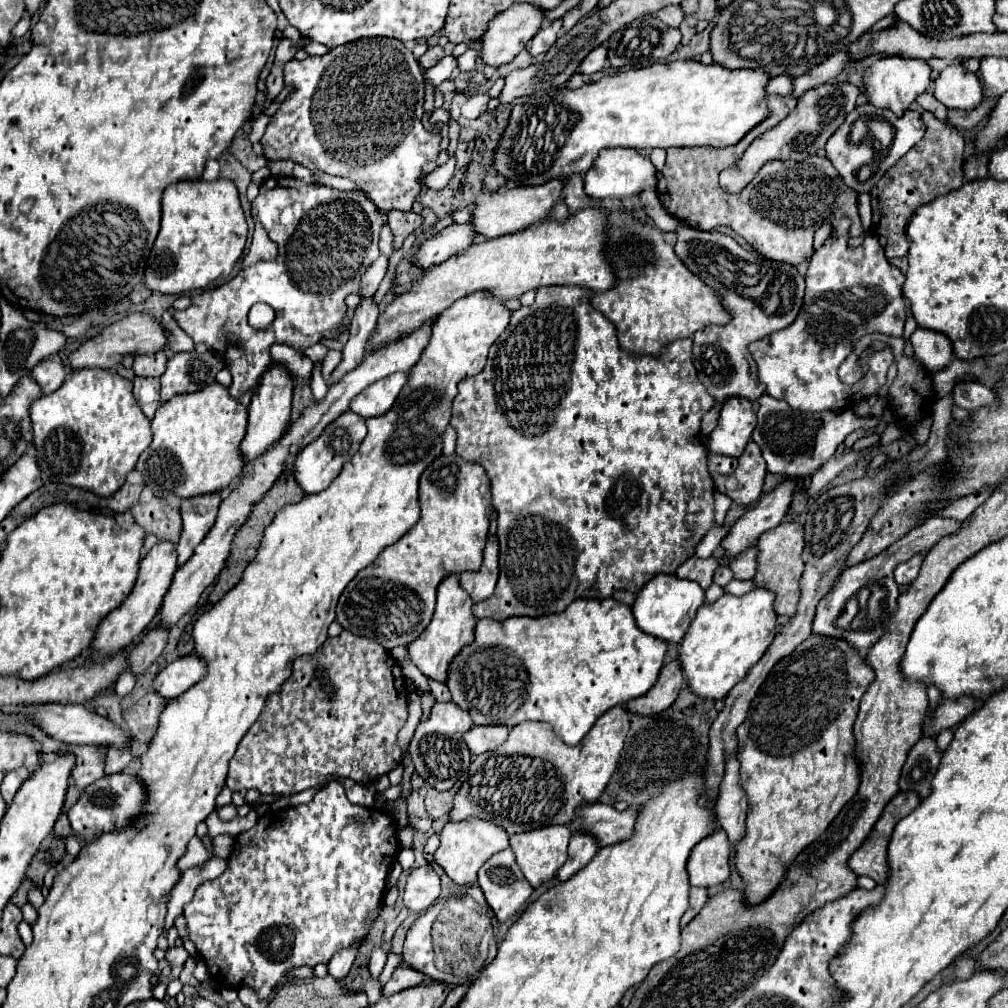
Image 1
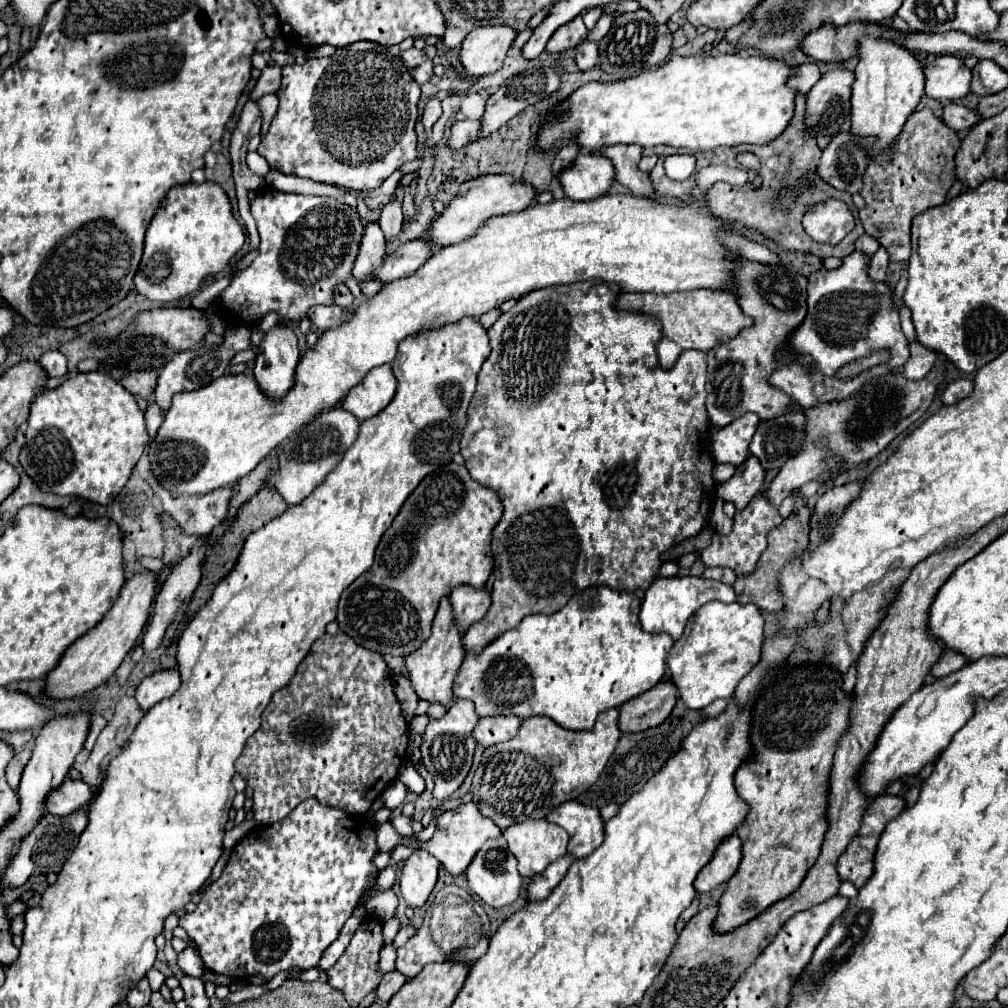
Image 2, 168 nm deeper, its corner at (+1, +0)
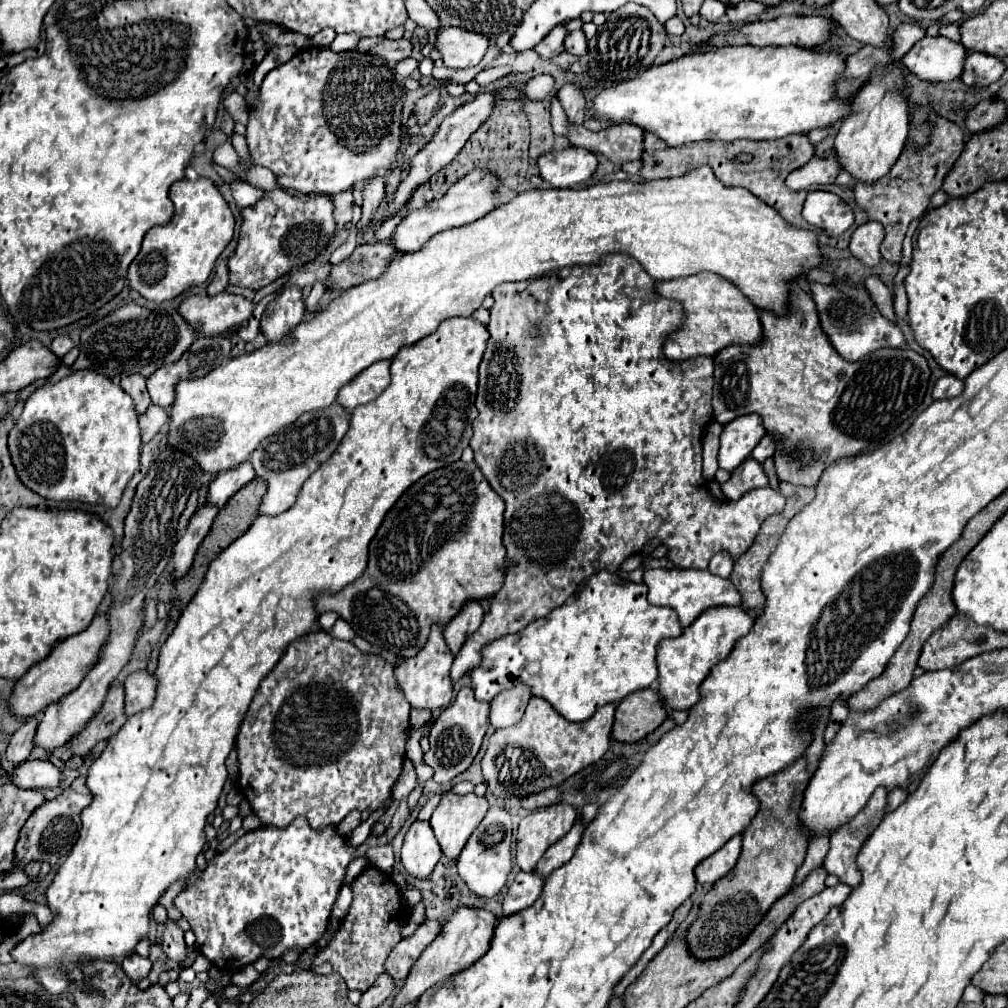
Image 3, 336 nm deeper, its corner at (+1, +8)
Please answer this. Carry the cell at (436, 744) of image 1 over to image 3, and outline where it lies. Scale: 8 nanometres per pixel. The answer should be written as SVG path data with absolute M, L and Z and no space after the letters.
M461 687L455 701L447 709L443 709L441 715L435 719L433 729L429 733L431 749L423 755L423 759L435 771L433 781L449 783L453 777L457 777L471 765L471 761L475 759L475 755L481 747L487 725L489 725L487 715L489 715L489 703L477 701L471 687Z

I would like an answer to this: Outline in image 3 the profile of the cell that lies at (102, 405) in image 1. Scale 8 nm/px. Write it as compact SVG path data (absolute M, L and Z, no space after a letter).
M73 371L57 383L45 383L25 401L23 413L9 433L9 453L19 479L37 495L57 501L103 503L115 507L127 481L139 467L141 431L131 397L111 379L95 371Z

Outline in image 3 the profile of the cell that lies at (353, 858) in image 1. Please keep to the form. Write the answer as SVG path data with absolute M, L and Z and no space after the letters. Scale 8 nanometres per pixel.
M295 817L291 821L291 825L279 829L279 827L259 827L255 831L247 831L243 833L229 849L221 851L215 859L211 859L207 863L207 869L201 873L199 881L191 887L187 887L185 891L181 891L177 897L175 897L175 907L181 911L183 919L189 921L195 937L197 937L197 943L195 947L219 969L219 971L237 971L237 969L243 969L247 965L251 965L255 959L259 957L265 957L265 959L279 959L283 953L287 953L291 947L299 947L303 951L311 949L327 931L329 927L329 917L331 917L331 909L337 901L337 895L343 887L343 879L345 879L345 873L347 873L347 865L357 857L357 847L349 845L347 839L343 839L343 835L337 833L337 827L335 825L327 825L323 829L313 829L309 823L307 823L307 817Z

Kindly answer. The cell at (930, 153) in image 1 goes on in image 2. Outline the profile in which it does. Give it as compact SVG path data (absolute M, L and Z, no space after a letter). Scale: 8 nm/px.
M921 109L907 119L903 135L899 135L899 147L895 147L895 159L891 159L889 165L867 165L863 187L859 191L865 207L859 209L859 219L865 233L885 247L889 263L903 263L909 259L909 227L913 217L945 203L945 193L955 183L955 153L959 145L961 141L951 127L935 117L931 109Z

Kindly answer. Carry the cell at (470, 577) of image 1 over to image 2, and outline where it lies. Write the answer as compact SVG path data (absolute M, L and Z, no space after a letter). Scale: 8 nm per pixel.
M455 587L449 599L459 635L465 635L471 623L483 619L491 605L491 593L487 589L473 589L473 587Z

